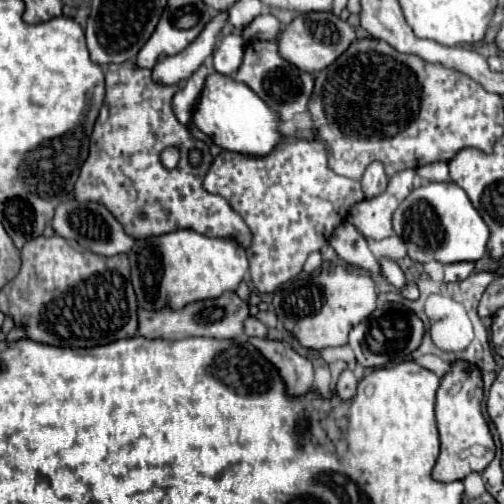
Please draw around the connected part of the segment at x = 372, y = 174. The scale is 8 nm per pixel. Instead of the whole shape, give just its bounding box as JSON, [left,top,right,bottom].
[361,161,387,199]

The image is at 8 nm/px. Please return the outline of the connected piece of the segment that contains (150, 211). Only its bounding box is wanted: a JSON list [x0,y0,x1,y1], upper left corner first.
[75,61,251,249]

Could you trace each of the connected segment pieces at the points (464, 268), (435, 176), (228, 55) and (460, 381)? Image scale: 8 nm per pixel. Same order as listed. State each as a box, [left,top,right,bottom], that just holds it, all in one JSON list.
[[445,263,473,283],[417,163,449,181],[213,35,245,75],[433,359,495,483]]

